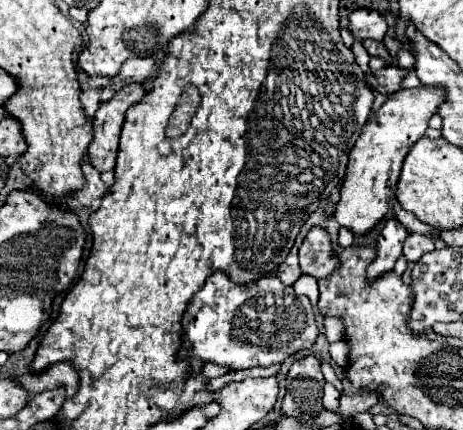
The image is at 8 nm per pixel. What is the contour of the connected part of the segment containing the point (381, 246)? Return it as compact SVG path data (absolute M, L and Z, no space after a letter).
M391 218L385 222L385 228L377 240L377 254L369 264L369 280L377 280L381 274L393 270L395 260L401 256L403 240L407 238L407 234L409 232L399 220Z

